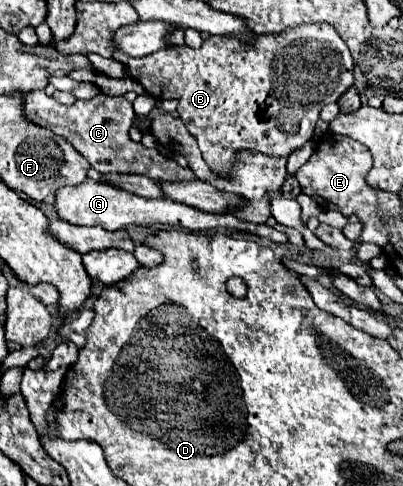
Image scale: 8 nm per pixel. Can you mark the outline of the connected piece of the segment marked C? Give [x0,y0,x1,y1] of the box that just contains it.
[22,90,196,182]

